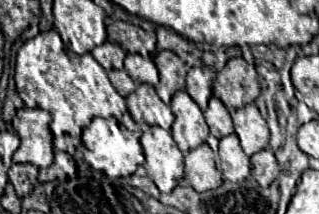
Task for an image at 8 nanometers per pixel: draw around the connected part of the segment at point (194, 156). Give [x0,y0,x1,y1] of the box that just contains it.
[185,143,223,193]

